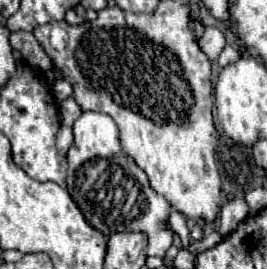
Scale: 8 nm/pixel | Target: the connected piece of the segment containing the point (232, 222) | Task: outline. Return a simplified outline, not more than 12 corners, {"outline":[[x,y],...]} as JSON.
{"outline":[[244,199],[228,201],[220,211],[220,235],[226,237],[250,215]]}

